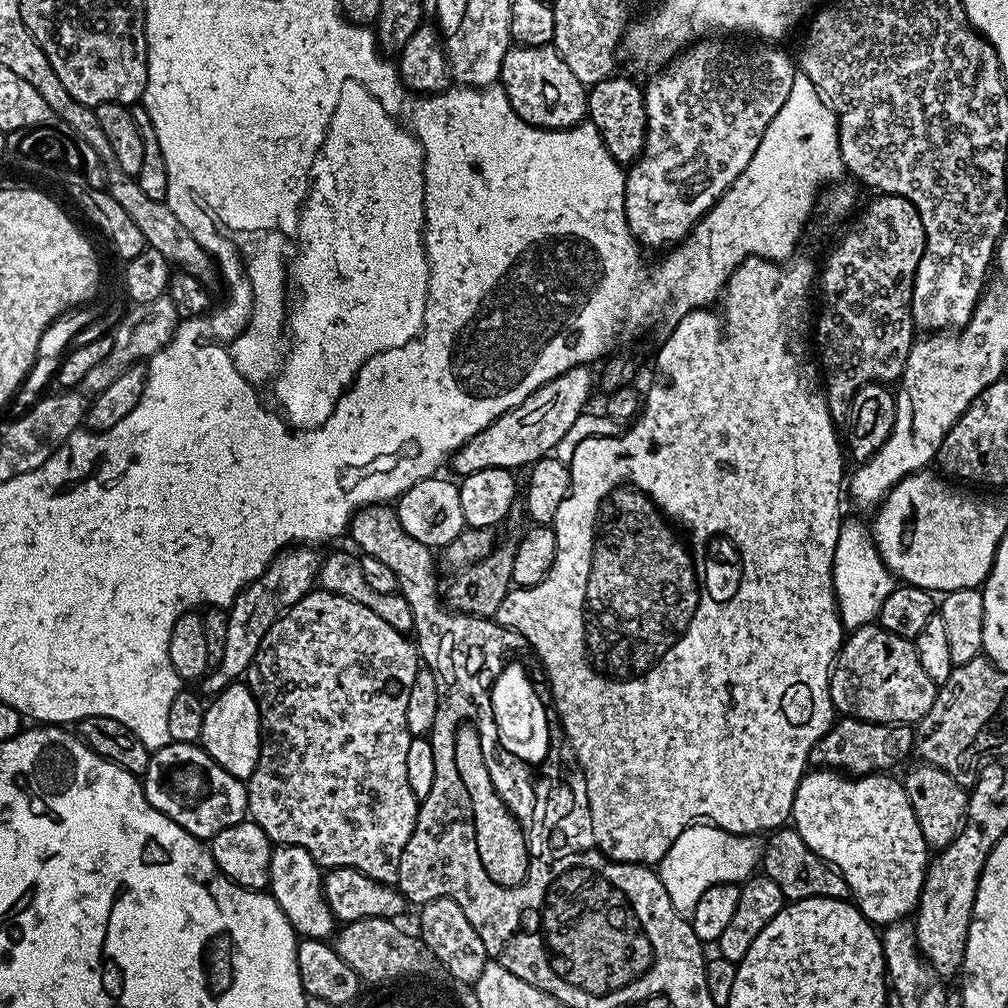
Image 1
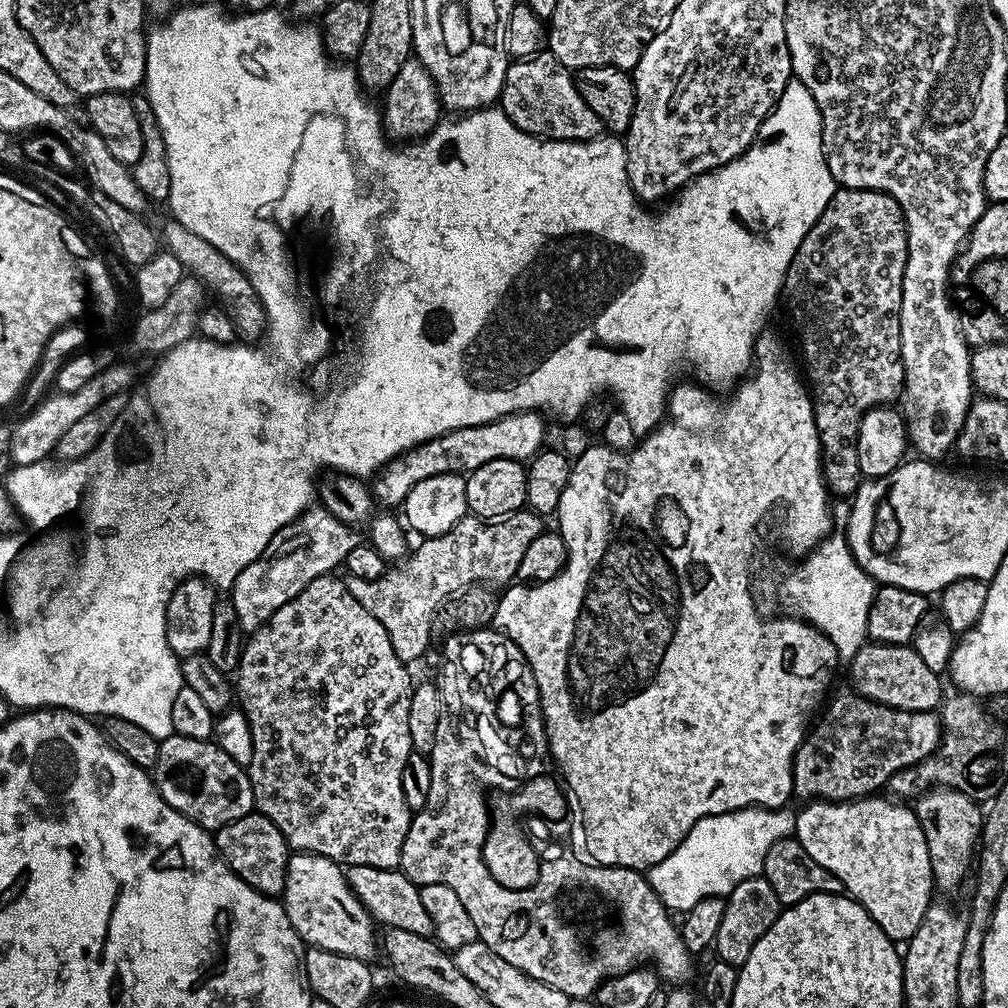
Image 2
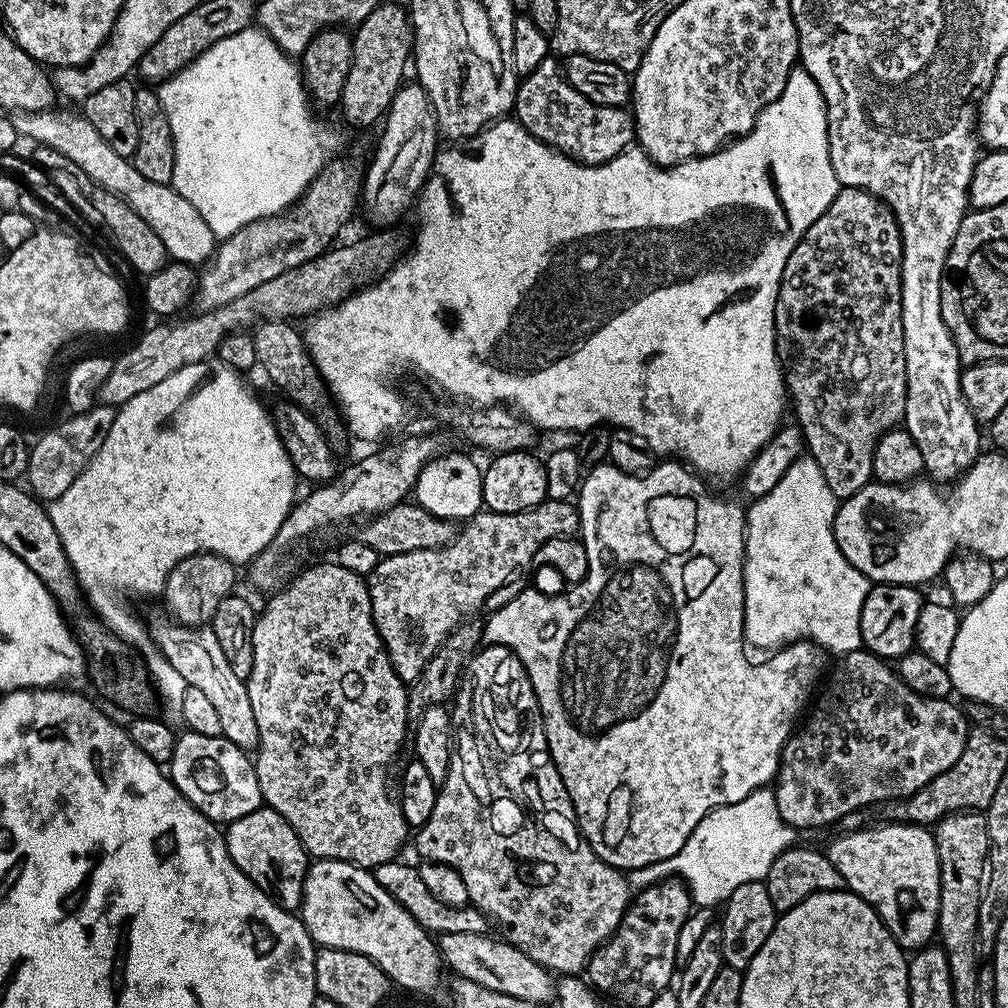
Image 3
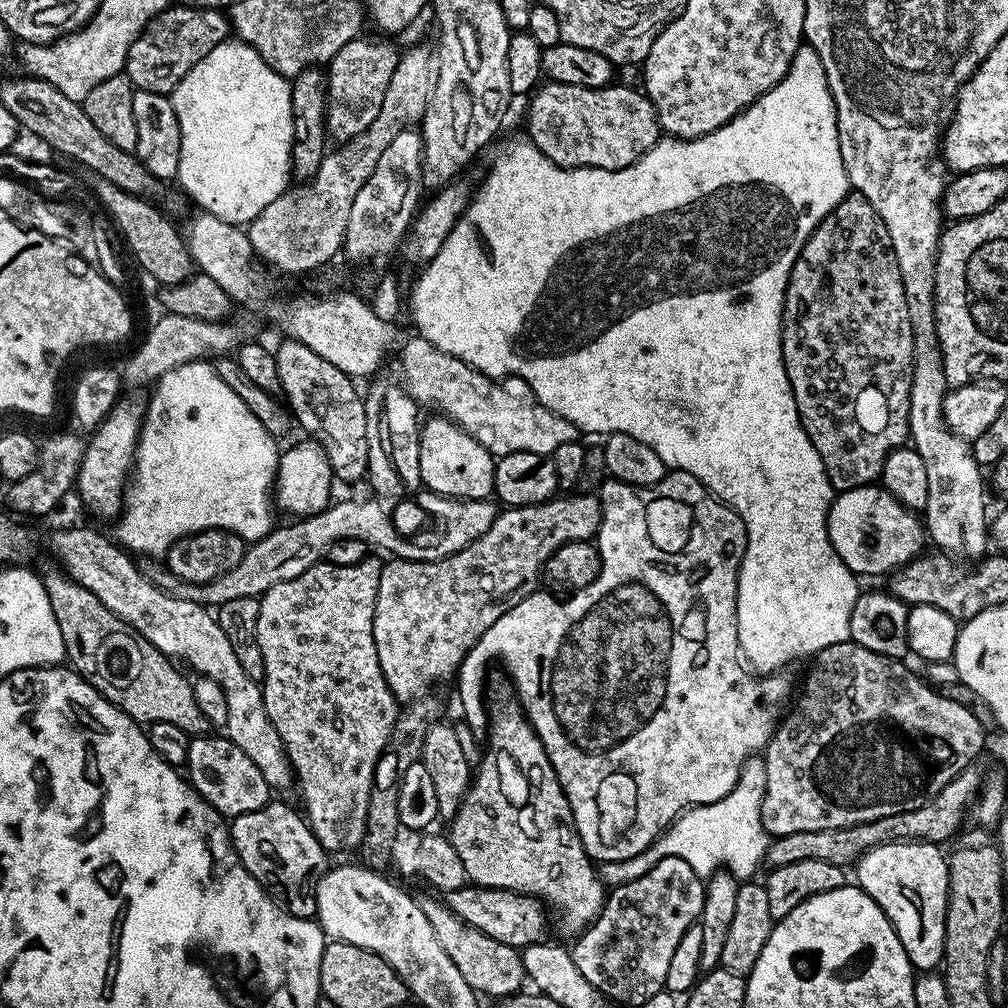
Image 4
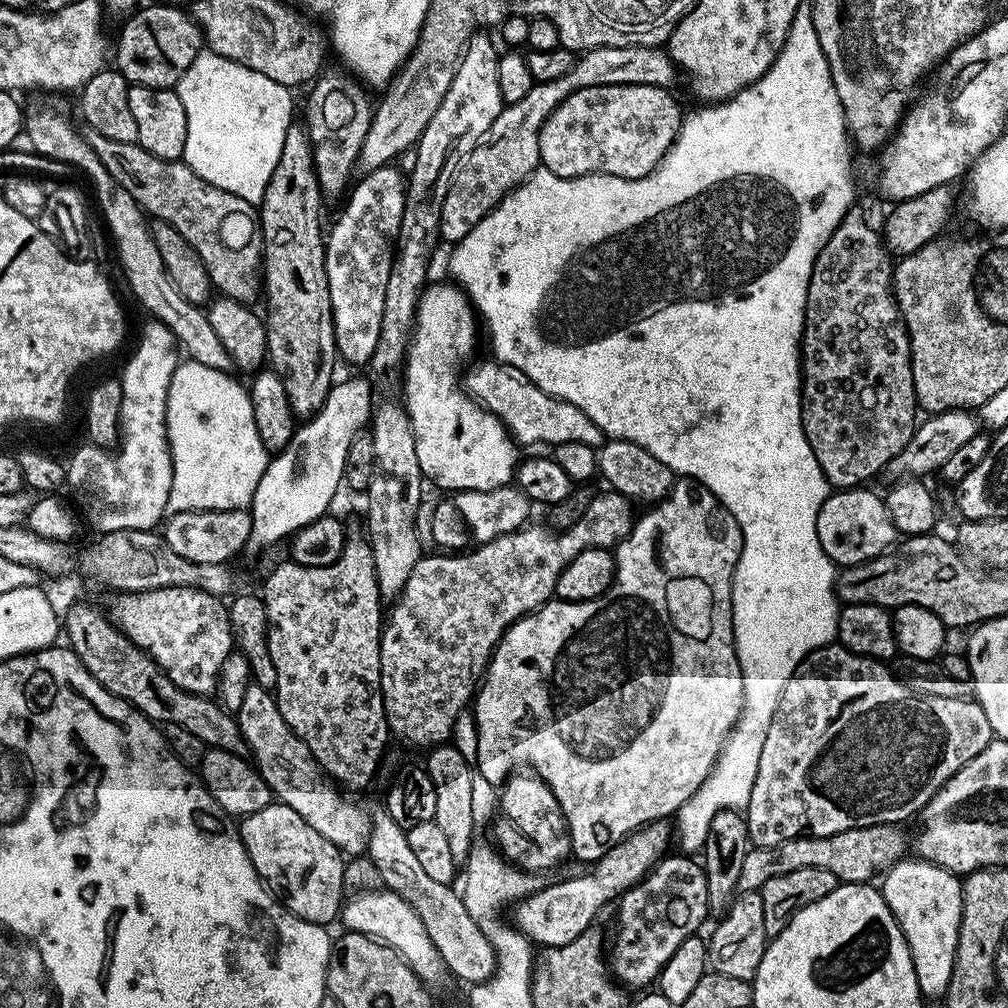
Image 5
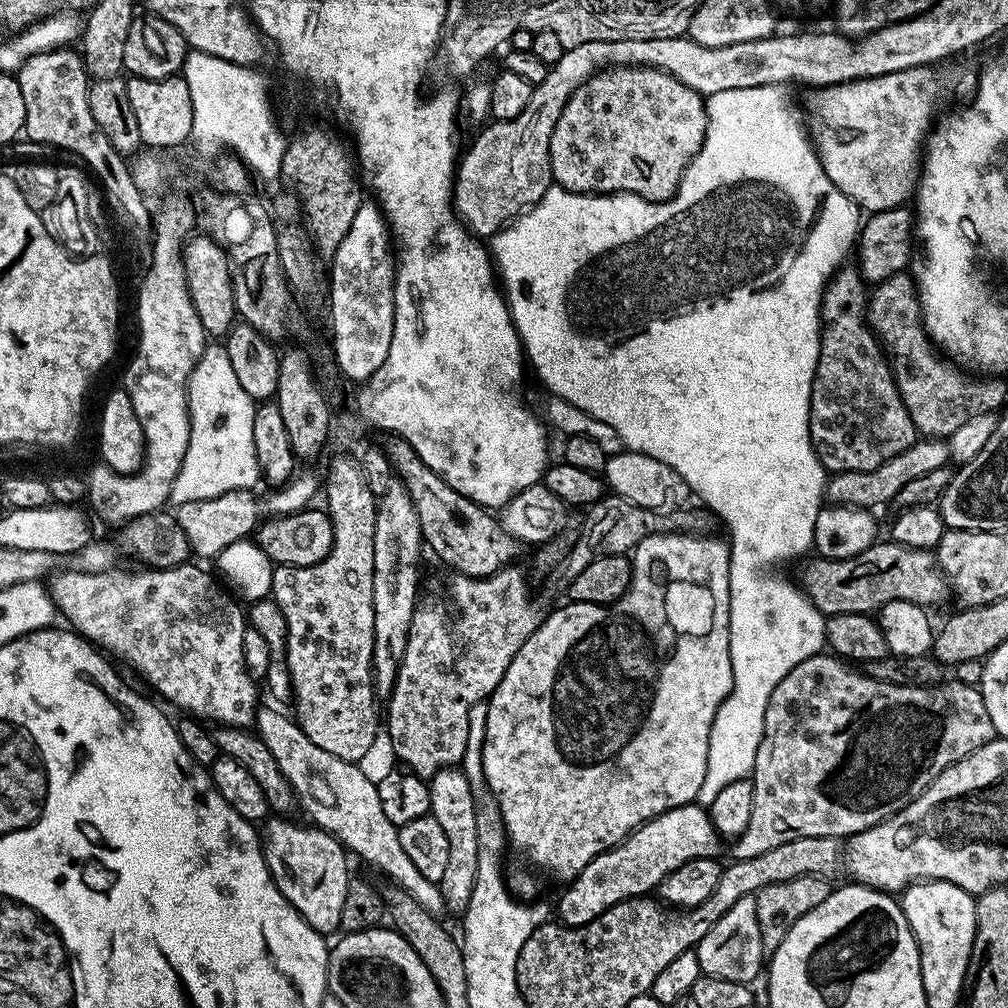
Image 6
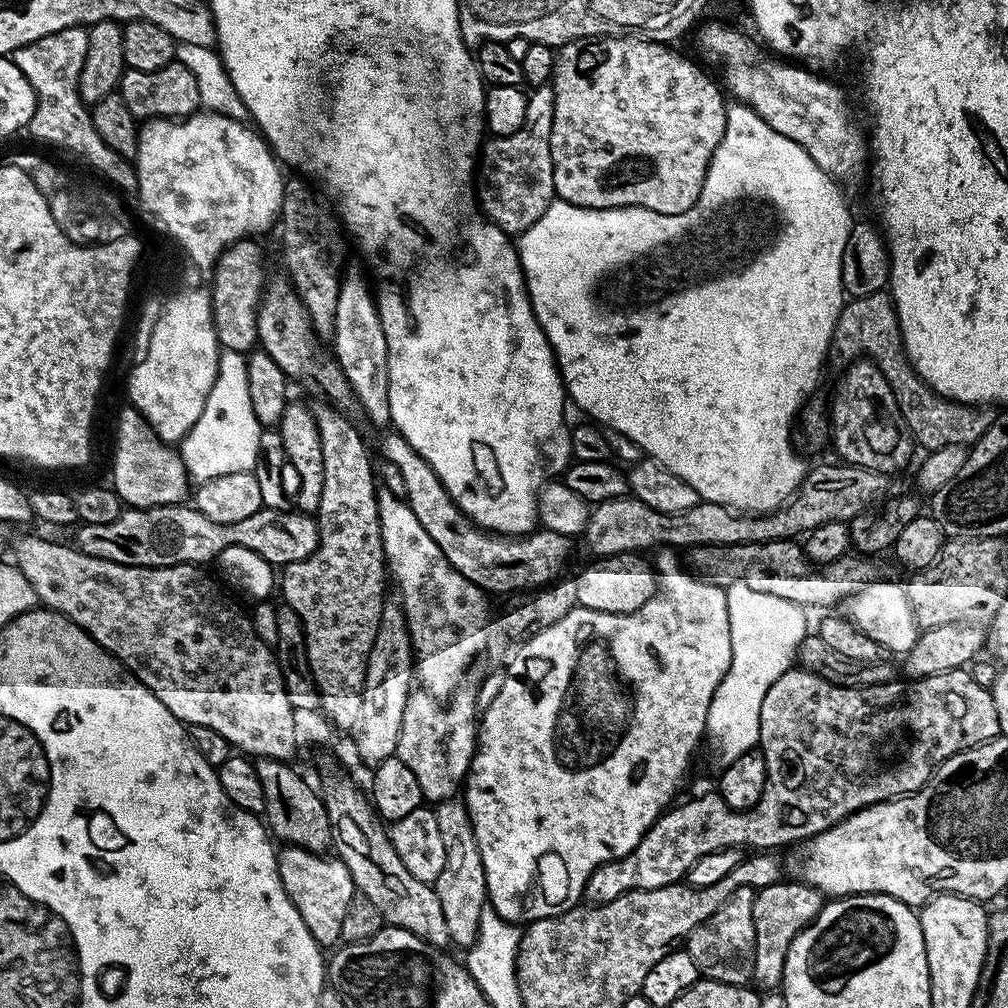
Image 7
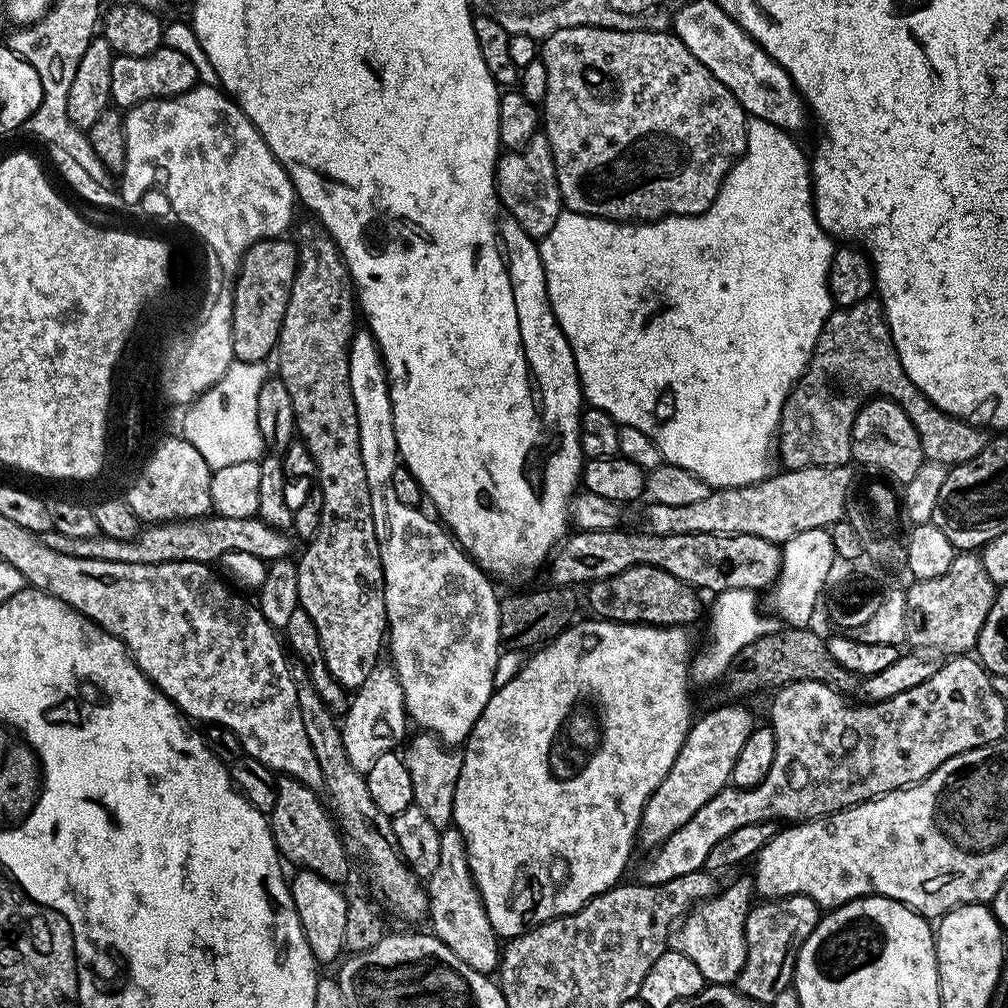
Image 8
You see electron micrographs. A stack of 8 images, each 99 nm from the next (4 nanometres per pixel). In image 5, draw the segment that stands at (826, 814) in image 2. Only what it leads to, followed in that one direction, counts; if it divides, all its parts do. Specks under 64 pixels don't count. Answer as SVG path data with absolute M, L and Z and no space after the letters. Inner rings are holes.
M905 858L883 873L882 891L886 906L894 914L914 962L921 997L947 997L950 974L954 974L954 958L958 950L958 930L962 922L962 880L929 860Z

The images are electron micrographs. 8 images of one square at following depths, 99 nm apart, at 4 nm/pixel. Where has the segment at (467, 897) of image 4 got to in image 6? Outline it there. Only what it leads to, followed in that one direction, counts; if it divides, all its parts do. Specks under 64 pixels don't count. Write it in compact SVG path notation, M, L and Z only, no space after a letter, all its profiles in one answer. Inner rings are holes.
M699 803L683 804L677 808L666 810L652 820L645 822L642 827L635 828L622 843L598 854L598 858L591 860L576 875L576 879L565 887L568 889L560 896L559 923L570 928L577 928L586 922L594 922L594 918L598 918L598 914L602 914L607 908L613 908L615 904L621 904L623 900L647 897L649 894L655 893L659 889L660 883L671 872L678 870L678 866L690 862L694 858L715 857L716 851L720 848L720 843L722 843L720 833L712 825L711 816Z

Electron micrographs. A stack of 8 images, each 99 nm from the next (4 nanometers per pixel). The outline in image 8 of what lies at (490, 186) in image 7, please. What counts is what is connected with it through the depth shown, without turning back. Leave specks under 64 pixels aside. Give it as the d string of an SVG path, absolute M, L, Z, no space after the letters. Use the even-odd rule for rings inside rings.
M536 135L519 152L505 151L496 161L496 193L500 195L506 211L533 240L539 242L554 230L554 222L558 222L562 211L562 201L550 142L544 135Z

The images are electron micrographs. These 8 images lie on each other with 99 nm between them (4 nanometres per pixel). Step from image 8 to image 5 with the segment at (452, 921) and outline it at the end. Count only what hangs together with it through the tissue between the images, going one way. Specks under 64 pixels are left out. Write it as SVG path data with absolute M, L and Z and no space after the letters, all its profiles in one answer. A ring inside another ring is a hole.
M451 742L440 744L427 753L426 767L430 774L430 782L434 782L434 822L438 830L446 838L450 846L450 854L454 854L454 862L460 866L468 859L468 851L472 849L474 837L478 826L474 822L472 808L472 773L473 765L462 758L456 745Z

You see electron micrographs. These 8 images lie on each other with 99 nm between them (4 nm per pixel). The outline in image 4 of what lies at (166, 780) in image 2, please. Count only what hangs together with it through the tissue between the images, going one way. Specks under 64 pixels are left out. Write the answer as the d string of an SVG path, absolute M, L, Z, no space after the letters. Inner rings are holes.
M201 734L191 737L190 754L186 765L186 780L193 793L207 804L211 811L224 818L235 818L258 810L270 800L270 789L262 770L234 746L227 735Z

